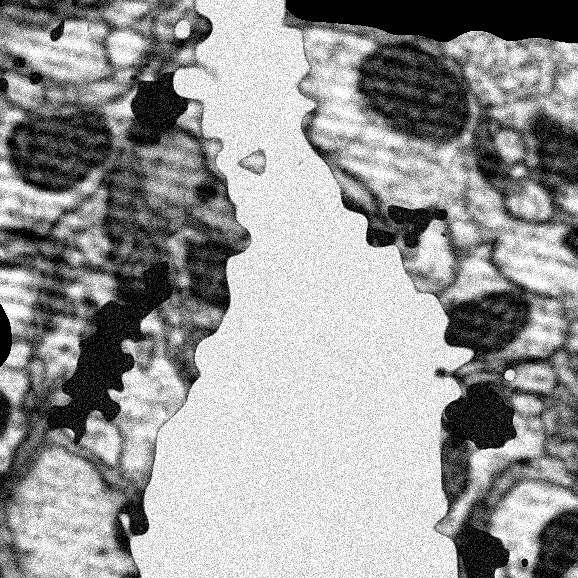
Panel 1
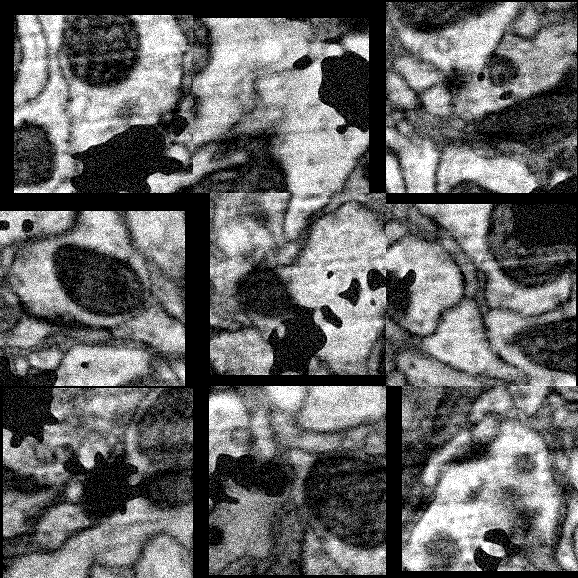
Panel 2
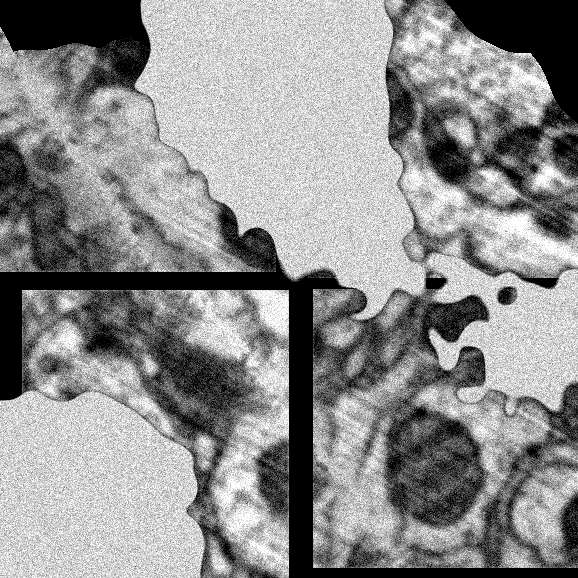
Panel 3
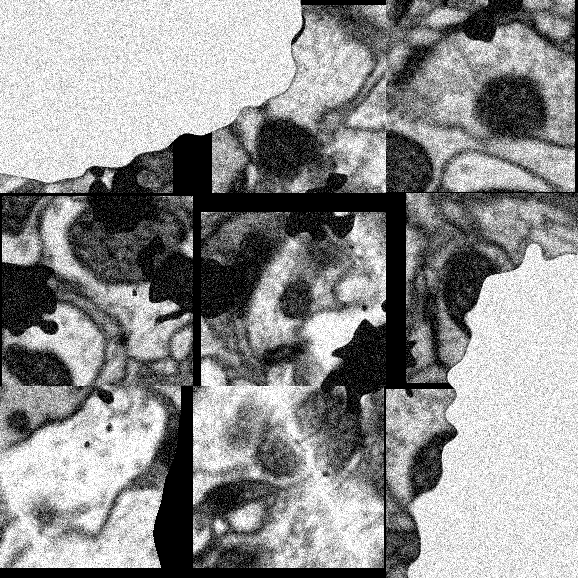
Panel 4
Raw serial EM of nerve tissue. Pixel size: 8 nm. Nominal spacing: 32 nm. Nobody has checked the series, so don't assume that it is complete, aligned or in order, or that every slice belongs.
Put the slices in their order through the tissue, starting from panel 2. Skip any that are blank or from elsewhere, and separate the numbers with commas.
2, 3, 4, 1

